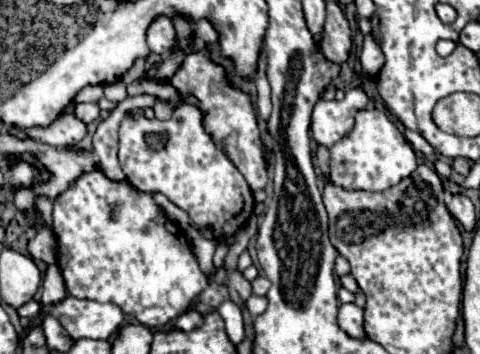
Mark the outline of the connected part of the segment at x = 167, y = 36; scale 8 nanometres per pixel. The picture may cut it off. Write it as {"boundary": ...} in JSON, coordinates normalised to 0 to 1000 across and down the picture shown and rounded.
{"boundary":[[[329,45],[304,90],[304,113],[317,147],[325,153],[346,153],[358,141],[358,130],[367,124],[367,90],[358,73],[358,56],[350,56],[346,45]]]}

